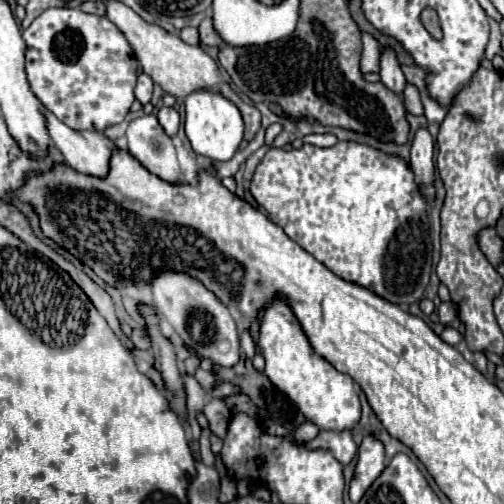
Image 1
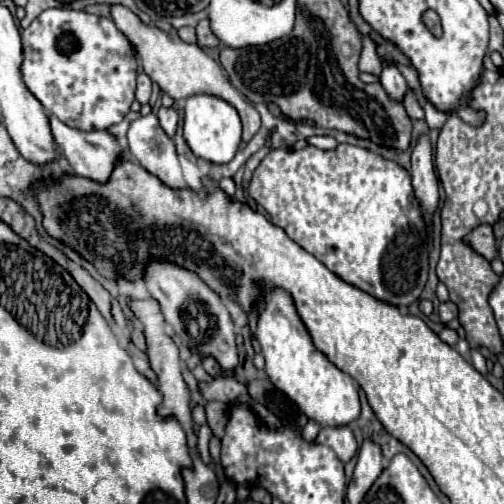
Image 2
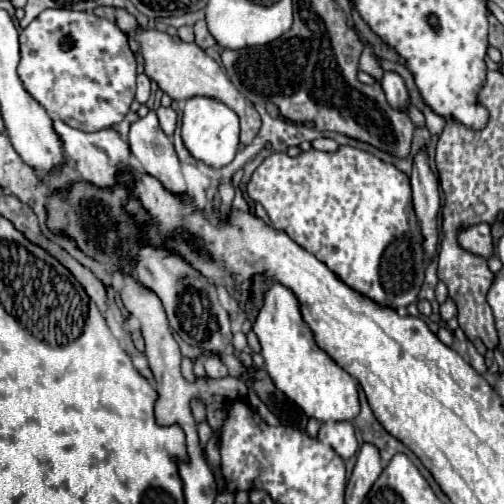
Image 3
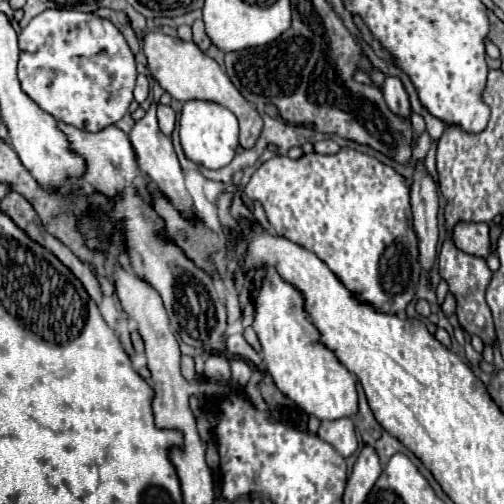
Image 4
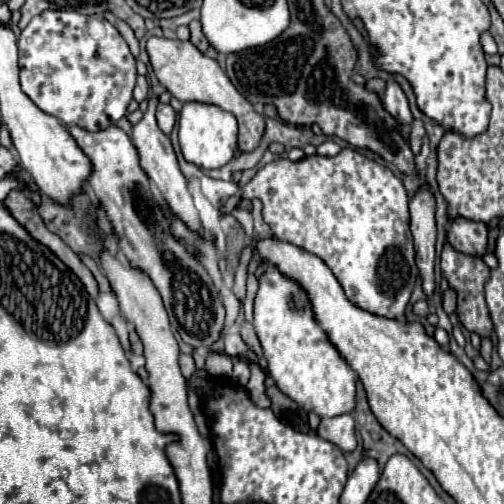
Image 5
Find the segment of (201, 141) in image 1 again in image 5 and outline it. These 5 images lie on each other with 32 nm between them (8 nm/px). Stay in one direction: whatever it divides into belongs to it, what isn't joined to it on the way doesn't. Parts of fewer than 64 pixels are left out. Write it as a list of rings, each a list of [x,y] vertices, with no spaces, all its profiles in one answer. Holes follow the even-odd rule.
[[[186,102],[178,120],[178,134],[180,134],[180,148],[184,158],[200,168],[222,168],[234,158],[238,150],[236,118],[232,116],[232,112],[226,112],[214,104]]]

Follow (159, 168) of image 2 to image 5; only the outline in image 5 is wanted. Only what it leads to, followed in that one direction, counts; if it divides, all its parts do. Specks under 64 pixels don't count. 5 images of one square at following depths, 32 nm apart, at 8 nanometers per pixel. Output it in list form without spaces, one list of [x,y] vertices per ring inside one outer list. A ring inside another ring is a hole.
[[[151,94],[148,99],[148,110],[144,114],[144,118],[132,126],[132,142],[136,144],[136,150],[140,152],[140,166],[144,168],[144,172],[148,172],[148,178],[158,186],[158,190],[162,192],[166,204],[170,206],[170,210],[180,218],[184,220],[192,230],[200,230],[200,218],[198,218],[198,210],[194,208],[194,202],[192,202],[192,196],[186,188],[186,178],[184,174],[180,172],[180,166],[178,166],[178,160],[176,160],[176,152],[172,148],[172,142],[170,138],[160,132],[158,124],[156,124],[156,108],[159,102],[158,97],[155,94]]]

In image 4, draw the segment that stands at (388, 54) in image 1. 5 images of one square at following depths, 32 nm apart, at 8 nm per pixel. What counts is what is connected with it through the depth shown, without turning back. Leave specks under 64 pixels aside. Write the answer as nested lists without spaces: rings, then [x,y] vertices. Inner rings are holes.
[[[386,76],[384,84],[382,84],[382,92],[384,92],[384,98],[386,98],[386,104],[388,108],[394,112],[394,114],[400,114],[400,116],[410,116],[410,102],[408,102],[408,94],[400,82],[400,78],[396,76]]]

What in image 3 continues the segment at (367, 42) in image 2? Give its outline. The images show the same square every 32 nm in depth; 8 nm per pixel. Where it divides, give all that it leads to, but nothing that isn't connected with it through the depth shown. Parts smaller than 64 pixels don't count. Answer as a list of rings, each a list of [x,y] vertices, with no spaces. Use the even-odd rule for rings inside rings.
[[[364,44],[364,52],[362,52],[362,56],[360,56],[360,70],[364,70],[364,72],[368,72],[370,76],[374,76],[376,80],[380,80],[382,78],[382,68],[380,68],[380,64],[378,64],[378,60],[376,60],[376,56],[374,56],[374,50],[372,50],[372,44]]]

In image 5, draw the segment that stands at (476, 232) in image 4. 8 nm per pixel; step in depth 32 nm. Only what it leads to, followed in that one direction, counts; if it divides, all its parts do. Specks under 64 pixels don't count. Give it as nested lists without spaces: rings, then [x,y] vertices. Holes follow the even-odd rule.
[[[456,218],[448,228],[448,242],[458,252],[470,256],[484,256],[488,248],[488,226],[484,222]]]

